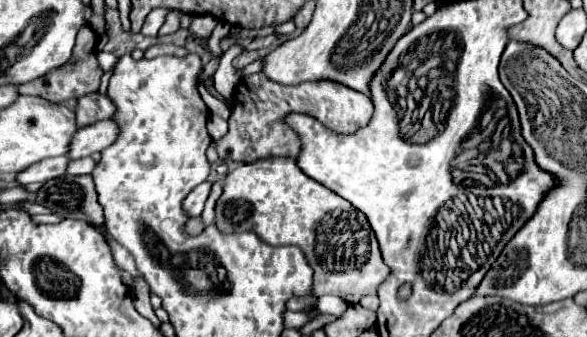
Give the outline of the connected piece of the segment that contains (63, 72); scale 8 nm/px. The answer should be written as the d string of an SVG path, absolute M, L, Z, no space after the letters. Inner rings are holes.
M83 25L81 31L77 33L77 41L75 41L75 47L73 47L73 59L75 61L67 61L65 65L49 71L45 77L39 77L39 79L33 79L29 83L21 83L17 85L19 93L27 93L27 95L39 95L43 99L49 99L53 103L61 103L61 101L67 101L67 99L77 99L81 95L87 95L87 93L93 93L97 91L99 87L99 79L103 75L103 69L97 65L97 59L95 59L95 45L97 45L97 35L95 31L89 27L89 25Z

